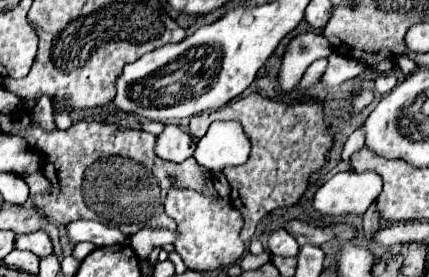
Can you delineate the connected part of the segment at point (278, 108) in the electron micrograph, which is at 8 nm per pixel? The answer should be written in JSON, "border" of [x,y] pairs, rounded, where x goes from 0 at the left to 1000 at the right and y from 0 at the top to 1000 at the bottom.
{"border":[[[587,336],[578,350],[564,350],[555,372],[545,365],[499,408],[476,401],[466,415],[452,415],[443,430],[443,487],[476,495],[490,444],[503,430],[559,437],[569,480],[587,516],[583,567],[569,596],[522,610],[522,632],[541,668],[541,733],[569,776],[559,856],[569,877],[583,877],[601,798],[620,769],[648,747],[676,747],[699,726],[699,711],[718,682],[723,632],[760,596],[779,495],[774,480],[765,480],[765,451],[755,444],[755,386],[741,365],[695,365],[671,379]]]}

